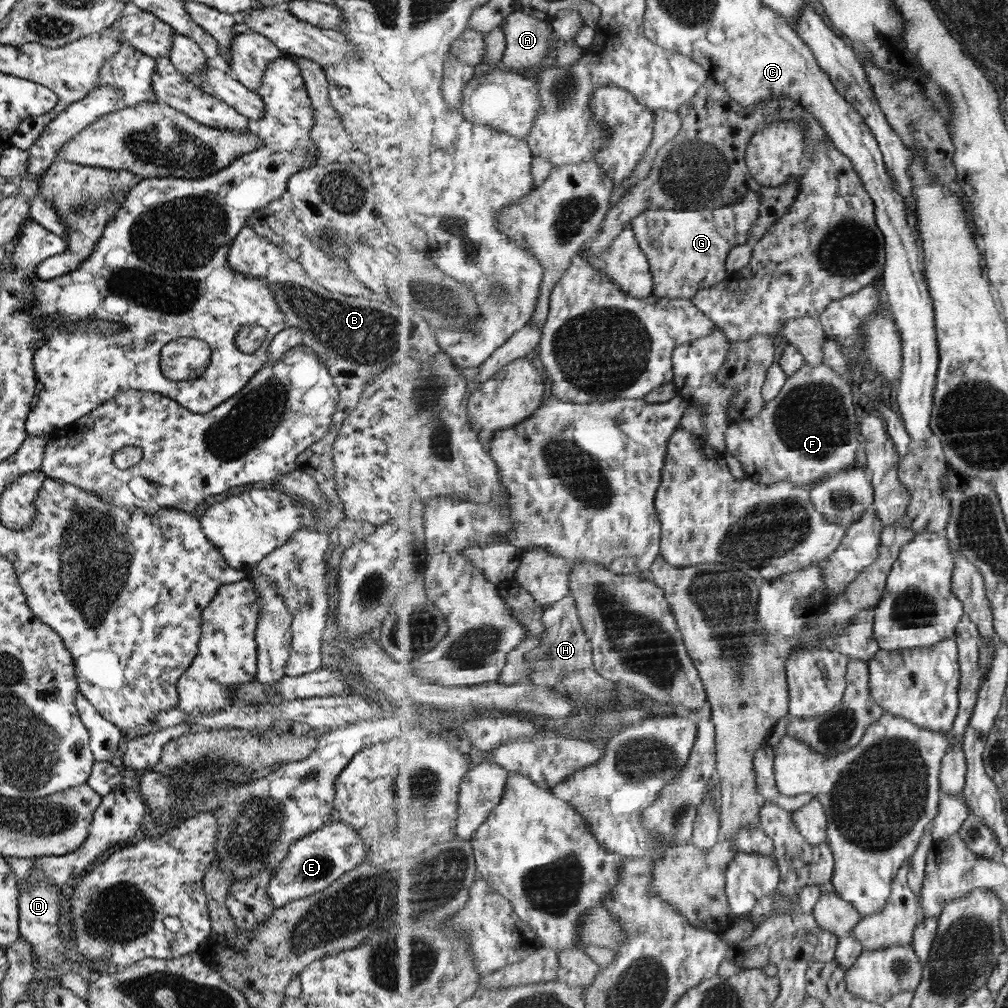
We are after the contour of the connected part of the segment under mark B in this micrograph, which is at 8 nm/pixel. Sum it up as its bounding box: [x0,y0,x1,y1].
[226,225,432,533]

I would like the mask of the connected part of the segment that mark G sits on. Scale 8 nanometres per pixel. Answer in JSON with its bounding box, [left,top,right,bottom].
[633,190,762,299]

